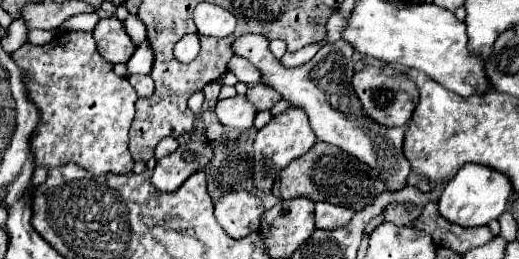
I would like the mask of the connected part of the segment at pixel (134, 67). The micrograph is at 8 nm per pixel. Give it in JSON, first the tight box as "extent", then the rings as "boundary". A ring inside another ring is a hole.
{"extent":[126,41,154,75],"boundary":[[[147,41],[137,47],[136,51],[126,63],[129,75],[150,74],[154,61],[153,51]]]}

